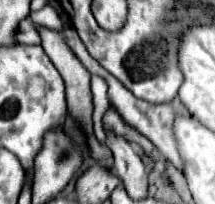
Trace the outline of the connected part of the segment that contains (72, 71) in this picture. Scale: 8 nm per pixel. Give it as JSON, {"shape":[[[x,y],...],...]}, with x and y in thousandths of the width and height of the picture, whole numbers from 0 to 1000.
{"shape":[[[186,137],[186,176],[195,176],[195,235],[205,235],[205,255],[233,275],[242,314],[260,324],[260,343],[270,343],[279,373],[298,382],[316,539],[326,539],[326,559],[335,559],[353,588],[381,598],[381,618],[391,618],[391,637],[400,637],[400,657],[409,657],[409,706],[419,706],[428,765],[437,765],[447,784],[493,784],[493,775],[512,775],[502,716],[456,706],[447,676],[437,676],[437,657],[428,657],[428,529],[437,529],[437,520],[428,520],[428,461],[419,461],[419,363],[409,363],[400,333],[363,304],[363,284],[326,255],[326,235],[307,225],[307,206],[298,206],[298,186],[288,186],[279,157],[223,147],[223,137]]]}

